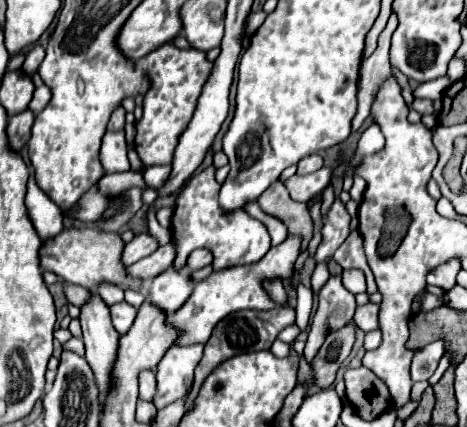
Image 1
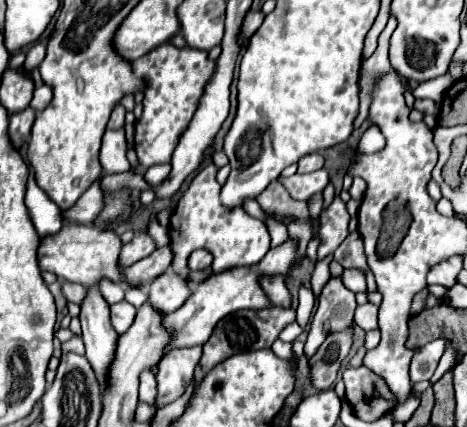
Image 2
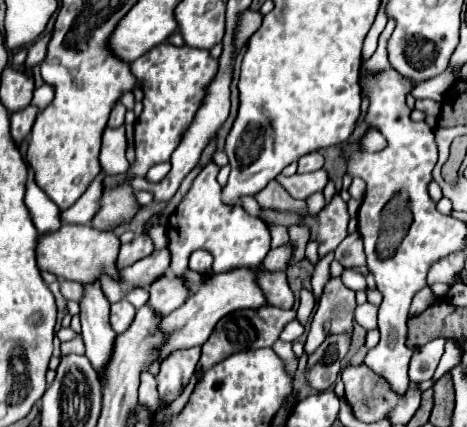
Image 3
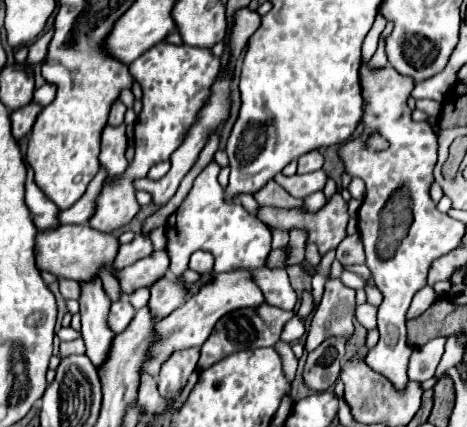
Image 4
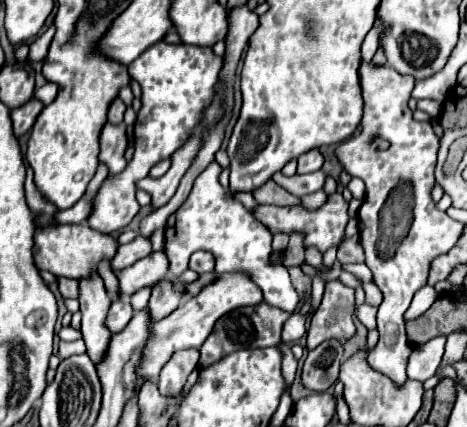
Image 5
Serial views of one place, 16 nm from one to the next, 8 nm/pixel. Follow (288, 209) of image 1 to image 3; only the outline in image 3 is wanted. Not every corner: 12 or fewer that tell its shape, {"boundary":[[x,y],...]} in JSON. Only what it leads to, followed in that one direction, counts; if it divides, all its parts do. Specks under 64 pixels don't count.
{"boundary":[[276,180],[256,194],[262,208],[308,214],[304,200],[292,198]]}

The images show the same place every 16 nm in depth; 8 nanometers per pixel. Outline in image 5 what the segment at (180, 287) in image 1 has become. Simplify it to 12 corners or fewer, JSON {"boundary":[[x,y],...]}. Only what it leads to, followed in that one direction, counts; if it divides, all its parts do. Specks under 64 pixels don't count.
{"boundary":[[168,278],[152,288],[150,320],[162,320],[182,302],[182,292]]}

